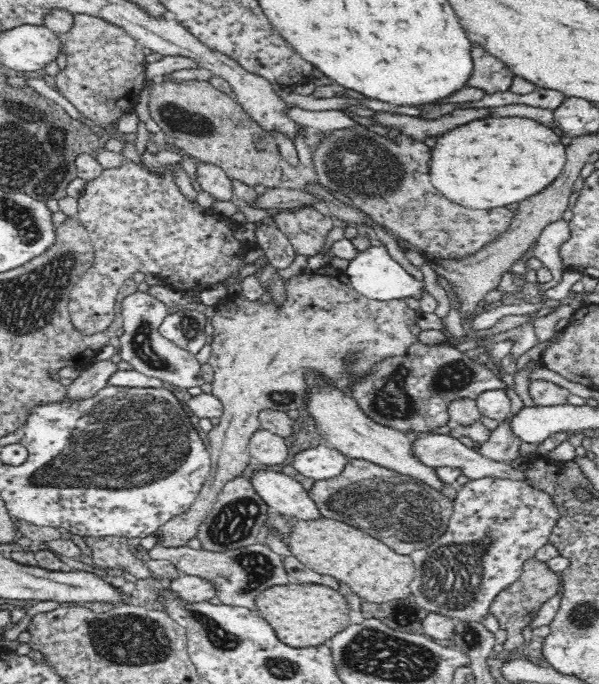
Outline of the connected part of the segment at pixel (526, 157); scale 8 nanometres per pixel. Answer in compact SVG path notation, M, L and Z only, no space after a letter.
M482 118L438 138L432 148L430 182L452 202L471 209L505 207L522 202L562 175L566 146L558 134L530 118Z

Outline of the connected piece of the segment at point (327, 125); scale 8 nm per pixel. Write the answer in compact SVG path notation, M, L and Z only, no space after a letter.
M291 106L287 112L289 112L291 120L294 120L297 124L309 128L310 131L317 131L323 134L329 131L361 126L356 120L352 120L350 116L346 116L340 110L310 112L310 110L302 110L297 106Z

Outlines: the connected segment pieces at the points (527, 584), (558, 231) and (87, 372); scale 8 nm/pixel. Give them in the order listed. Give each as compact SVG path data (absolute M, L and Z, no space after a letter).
M532 557L522 566L522 575L517 582L514 582L509 588L502 590L501 594L495 598L493 606L490 606L489 613L498 619L500 629L504 629L508 635L508 652L512 648L523 648L525 644L522 638L522 629L528 627L531 621L536 617L537 611L546 604L550 598L561 592L561 579L559 576L553 576L547 563L540 562Z
M560 219L548 224L537 239L533 256L539 258L543 262L543 266L546 266L553 276L553 279L549 282L539 284L538 296L540 296L541 302L547 298L546 290L562 281L563 266L561 256L559 255L559 248L570 236L569 222Z
M110 360L94 362L90 369L81 367L81 374L67 386L67 400L78 402L84 398L92 398L98 390L108 386L110 376L118 372L116 363Z

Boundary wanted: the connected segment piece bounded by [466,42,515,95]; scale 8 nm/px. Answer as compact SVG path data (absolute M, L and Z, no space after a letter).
M472 42L472 61L474 72L468 80L468 86L480 88L487 94L509 90L515 74L500 59L492 56L483 46Z

